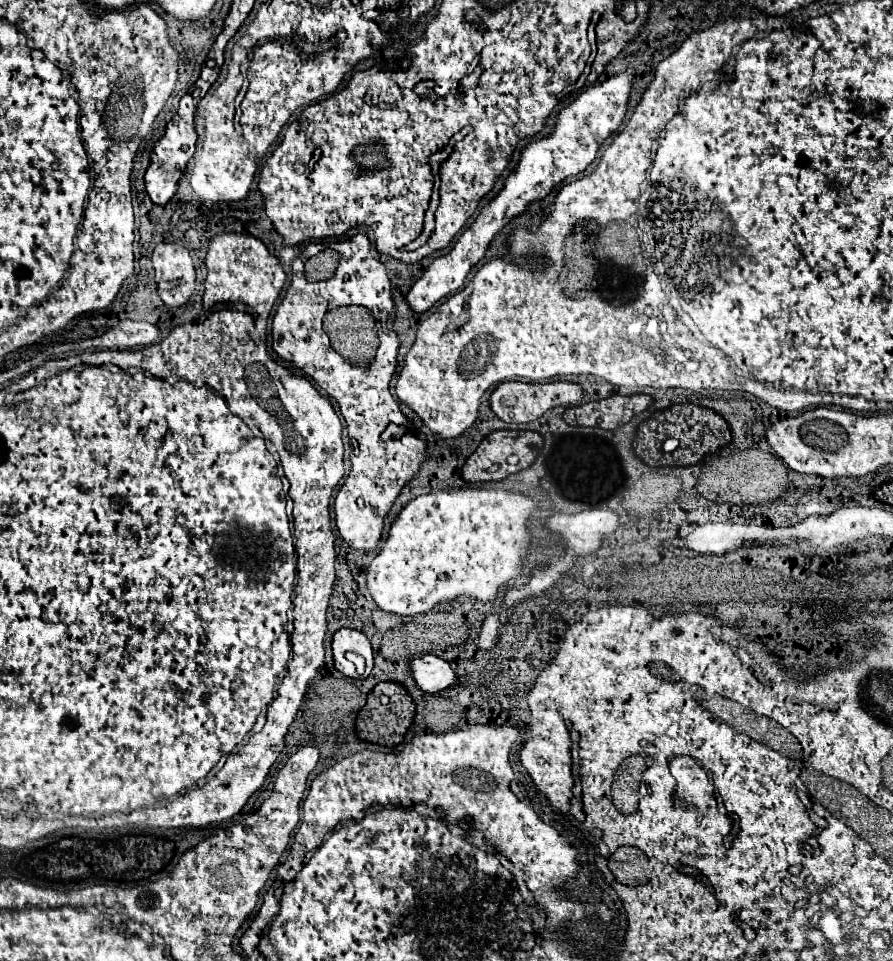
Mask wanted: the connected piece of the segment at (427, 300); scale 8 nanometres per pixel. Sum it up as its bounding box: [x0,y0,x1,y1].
[407,70,635,312]

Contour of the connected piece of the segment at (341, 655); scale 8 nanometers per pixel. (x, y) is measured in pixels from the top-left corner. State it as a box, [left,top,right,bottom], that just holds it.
[333,628,373,678]

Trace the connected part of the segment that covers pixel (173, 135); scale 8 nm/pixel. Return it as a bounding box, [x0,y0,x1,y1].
[145,96,197,206]

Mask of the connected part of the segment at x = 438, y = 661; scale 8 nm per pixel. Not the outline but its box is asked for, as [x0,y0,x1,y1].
[411,654,457,692]

